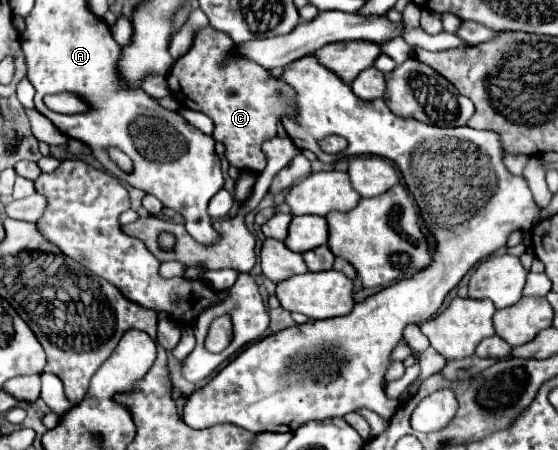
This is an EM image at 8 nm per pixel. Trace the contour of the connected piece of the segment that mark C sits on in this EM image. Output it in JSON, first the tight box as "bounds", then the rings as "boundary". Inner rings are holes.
{"bounds":[167,27,296,173],"boundary":[[[213,27],[197,31],[191,41],[189,57],[175,61],[171,73],[167,75],[167,83],[179,105],[201,111],[213,119],[215,129],[211,137],[225,145],[225,157],[231,165],[261,173],[267,165],[261,143],[277,135],[277,121],[281,121],[281,117],[295,118],[296,102],[283,101],[285,97],[295,99],[295,90],[281,79],[273,79],[267,69],[247,59],[231,59],[231,63],[223,67],[223,59],[227,59],[235,47],[237,45],[223,31]]]}

